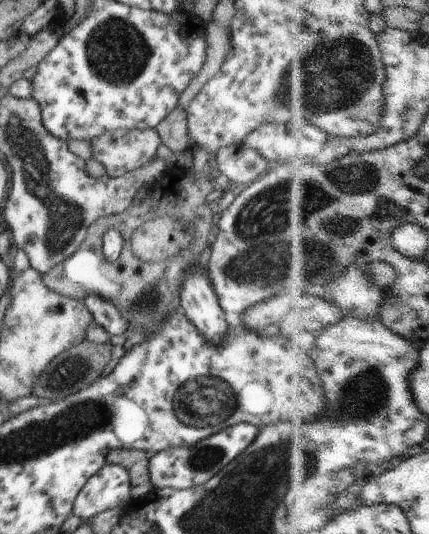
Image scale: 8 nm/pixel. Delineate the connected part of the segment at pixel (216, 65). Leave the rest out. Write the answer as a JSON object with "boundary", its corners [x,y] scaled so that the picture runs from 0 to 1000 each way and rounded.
{"boundary":[[[492,39],[485,43],[480,58],[483,105],[478,120],[415,184],[413,200],[431,210],[455,178],[483,157],[485,150],[492,150],[508,137],[527,105],[534,105],[534,97],[538,97],[538,77],[534,64],[529,64],[529,52]]]}

